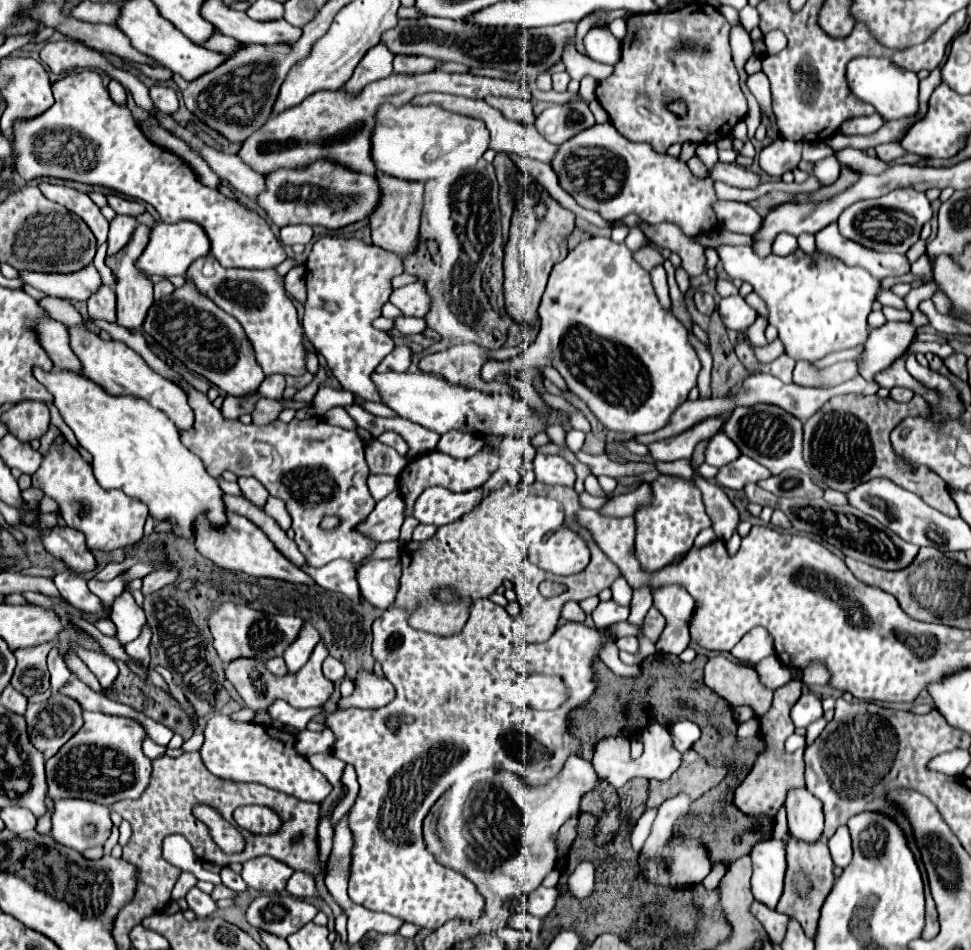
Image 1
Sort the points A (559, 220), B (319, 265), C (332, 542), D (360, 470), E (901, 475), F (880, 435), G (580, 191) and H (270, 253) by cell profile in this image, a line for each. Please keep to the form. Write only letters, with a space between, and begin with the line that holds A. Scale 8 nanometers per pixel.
A
B
C D
E F
G
H

